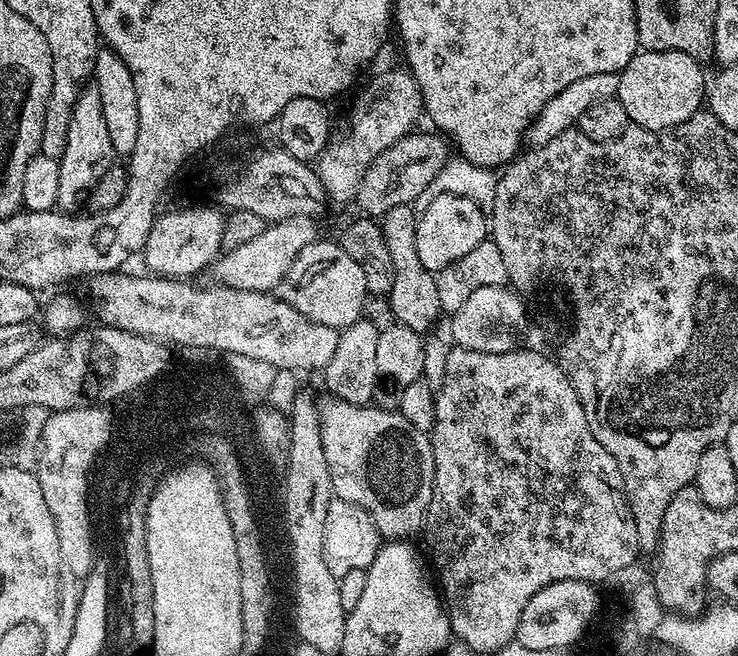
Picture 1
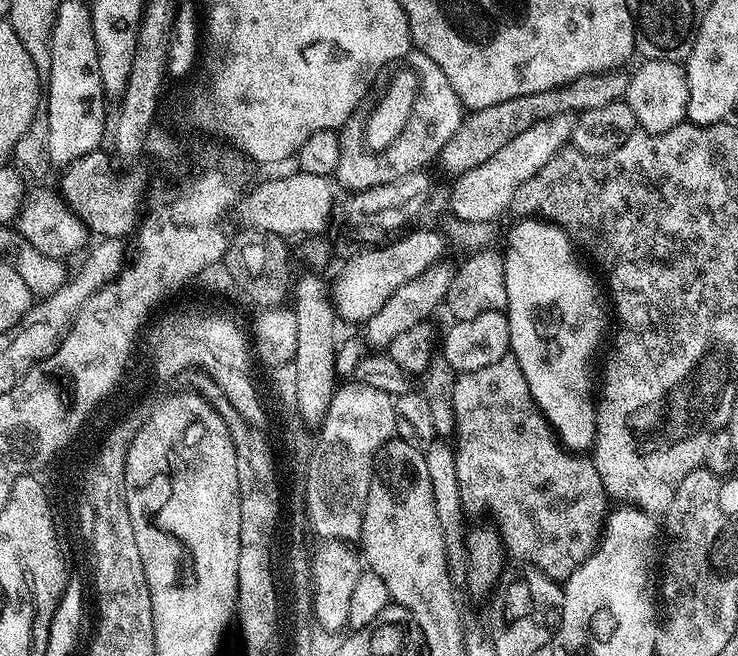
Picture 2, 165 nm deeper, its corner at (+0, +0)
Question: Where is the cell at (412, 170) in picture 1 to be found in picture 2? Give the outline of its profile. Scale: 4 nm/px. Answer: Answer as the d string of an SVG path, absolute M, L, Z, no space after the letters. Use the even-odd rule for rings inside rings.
M620 70L595 72L586 74L560 88L542 90L534 94L522 94L518 98L510 98L506 102L498 102L494 106L486 106L469 111L464 120L454 130L454 136L442 146L438 155L441 164L452 178L474 170L474 166L482 166L486 158L494 158L506 142L518 138L522 130L530 130L538 122L552 118L562 112L579 114L586 110L594 110L598 106L610 106L610 102L623 100L628 95L628 76Z

